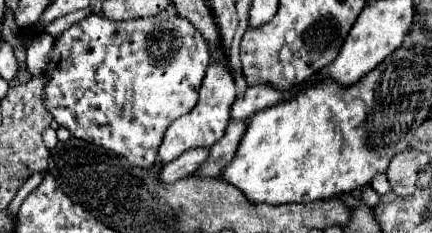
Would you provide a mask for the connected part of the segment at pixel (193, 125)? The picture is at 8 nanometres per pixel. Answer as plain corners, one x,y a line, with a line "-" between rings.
211,64
207,68
203,84
199,88
199,100
197,100
195,108
189,114
175,120
167,128
167,132
163,136
163,142
159,146
159,160
161,162
173,162
175,158
179,158
189,148
197,148
197,146
211,148
223,136
223,132
225,132
225,128
229,124
229,110
231,110
233,100
235,100
233,74
223,64

